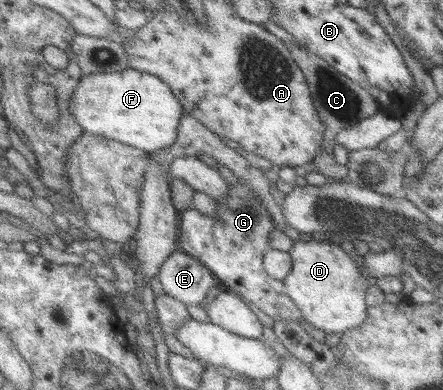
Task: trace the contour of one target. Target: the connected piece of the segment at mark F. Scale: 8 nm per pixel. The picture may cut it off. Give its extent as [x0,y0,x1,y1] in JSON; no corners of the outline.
[68,67,183,154]

